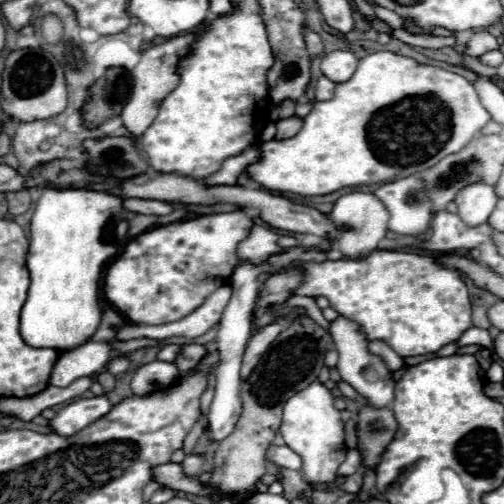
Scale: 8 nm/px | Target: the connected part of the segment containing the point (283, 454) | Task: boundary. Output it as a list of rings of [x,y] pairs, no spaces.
[[[271,446],[267,450],[267,456],[275,464],[279,464],[281,468],[289,468],[289,470],[297,470],[299,472],[301,466],[303,466],[301,456],[297,452],[293,452],[291,448],[287,448],[287,446]]]

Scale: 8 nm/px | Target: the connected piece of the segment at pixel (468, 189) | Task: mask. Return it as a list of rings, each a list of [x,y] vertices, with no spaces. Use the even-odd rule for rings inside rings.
[[[475,182],[465,186],[457,192],[455,204],[459,208],[459,216],[469,226],[479,226],[487,222],[487,216],[493,212],[499,196],[495,194],[495,188],[485,182]]]

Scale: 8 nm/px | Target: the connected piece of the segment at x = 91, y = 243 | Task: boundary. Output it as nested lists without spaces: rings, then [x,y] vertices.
[[[43,188],[31,220],[31,246],[27,254],[27,268],[31,274],[31,284],[27,290],[27,300],[21,308],[21,338],[31,348],[53,348],[59,352],[71,352],[97,332],[101,324],[99,308],[99,284],[101,272],[107,262],[117,254],[121,242],[127,238],[127,222],[123,218],[123,198],[93,192],[93,190],[57,190]]]

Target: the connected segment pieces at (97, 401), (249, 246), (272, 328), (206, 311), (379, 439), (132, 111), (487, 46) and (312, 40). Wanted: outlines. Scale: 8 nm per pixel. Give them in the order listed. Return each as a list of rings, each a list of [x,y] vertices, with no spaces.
[[[105,396],[79,398],[79,400],[69,402],[67,406],[63,406],[55,414],[55,418],[49,420],[49,428],[51,428],[53,434],[73,436],[75,432],[93,424],[97,418],[101,418],[109,410],[111,410],[111,404]]]
[[[253,226],[251,234],[239,244],[239,260],[249,260],[249,262],[263,262],[267,256],[281,252],[277,246],[277,234],[271,232],[265,226]]]
[[[275,322],[275,324],[269,324],[267,328],[255,332],[247,344],[247,350],[243,354],[243,364],[241,364],[241,378],[245,380],[253,368],[257,366],[257,362],[261,360],[261,356],[265,354],[265,350],[269,348],[269,344],[275,340],[275,336],[283,330],[283,324],[281,322]]]
[[[223,284],[195,312],[191,312],[191,316],[185,316],[183,320],[171,322],[171,324],[161,324],[161,326],[129,324],[117,332],[117,340],[131,340],[131,338],[143,338],[143,336],[153,340],[165,340],[171,336],[197,338],[219,322],[221,312],[227,306],[229,298],[231,298],[231,288]]]
[[[371,404],[361,406],[357,422],[357,448],[361,452],[361,464],[367,470],[375,470],[387,444],[399,430],[391,406],[375,408]]]
[[[189,32],[189,34],[183,34],[183,36],[175,36],[175,38],[169,38],[165,40],[163,44],[159,46],[151,46],[147,48],[143,54],[141,54],[141,60],[139,64],[135,66],[135,70],[131,72],[133,74],[133,92],[131,92],[131,98],[127,102],[127,106],[123,108],[121,112],[121,120],[123,120],[123,126],[133,134],[133,136],[141,136],[155,120],[157,112],[159,112],[159,106],[163,102],[163,98],[177,86],[179,82],[179,76],[175,74],[175,68],[177,68],[177,60],[179,56],[187,54],[189,50],[189,44],[195,40],[195,34]]]
[[[475,32],[475,34],[471,36],[471,40],[467,42],[467,46],[465,46],[465,54],[479,58],[479,56],[483,56],[485,52],[497,50],[497,48],[499,48],[499,42],[497,42],[495,36],[491,36],[489,32]]]
[[[305,28],[305,42],[307,42],[307,48],[309,48],[309,54],[311,56],[319,56],[319,54],[323,54],[323,44],[321,44],[321,38],[313,32],[313,30],[309,30],[309,28]]]

